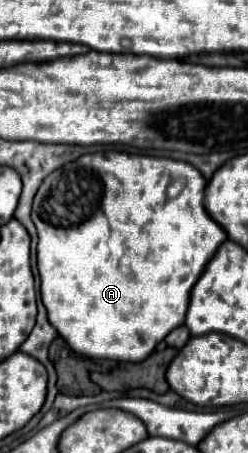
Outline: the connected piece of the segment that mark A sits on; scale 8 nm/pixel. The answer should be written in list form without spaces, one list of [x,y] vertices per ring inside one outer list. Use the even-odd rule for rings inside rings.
[[[86,153],[74,163],[66,163],[58,171],[52,171],[46,181],[42,181],[34,205],[32,205],[32,221],[38,229],[38,271],[42,279],[42,303],[48,311],[48,319],[60,337],[74,349],[76,353],[92,359],[112,359],[112,361],[144,361],[154,347],[178,325],[186,319],[190,289],[194,287],[196,279],[202,275],[206,263],[214,257],[216,249],[226,241],[226,231],[206,213],[204,209],[204,189],[206,179],[194,169],[190,163],[174,161],[168,157],[154,157],[149,155],[135,155],[129,153]]]

